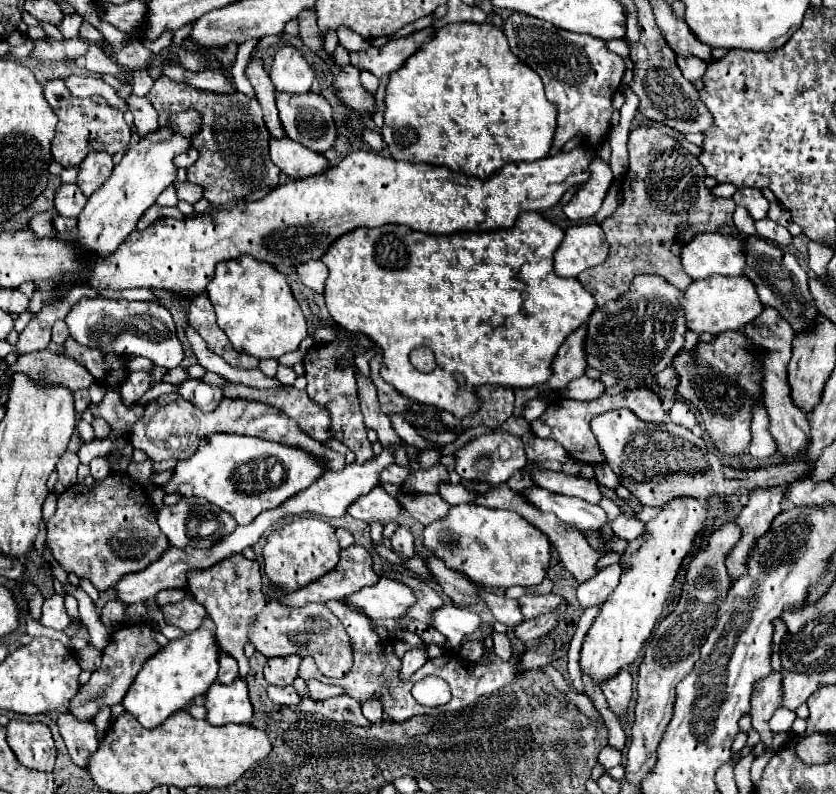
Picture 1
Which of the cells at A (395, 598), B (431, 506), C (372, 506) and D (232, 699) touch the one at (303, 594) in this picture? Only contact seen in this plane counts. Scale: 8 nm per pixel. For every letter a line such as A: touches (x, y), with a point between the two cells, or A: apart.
A: touches (361, 588)
B: apart
C: apart
D: apart

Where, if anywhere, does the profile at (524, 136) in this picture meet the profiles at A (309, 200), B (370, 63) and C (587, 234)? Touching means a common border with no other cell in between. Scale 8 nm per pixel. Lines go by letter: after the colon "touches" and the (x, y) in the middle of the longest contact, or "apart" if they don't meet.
A: touches (463, 172)
B: touches (414, 53)
C: apart

